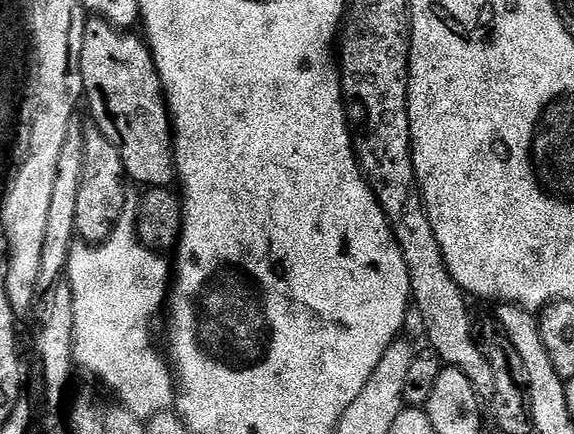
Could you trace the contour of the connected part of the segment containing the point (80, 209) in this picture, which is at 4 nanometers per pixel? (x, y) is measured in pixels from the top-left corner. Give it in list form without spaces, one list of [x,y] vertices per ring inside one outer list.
[[[96,127],[90,128],[85,134],[84,159],[79,196],[75,206],[75,227],[77,237],[82,242],[98,246],[107,240],[123,215],[127,200],[127,178],[123,159],[115,143],[111,143],[111,139],[107,139]]]

